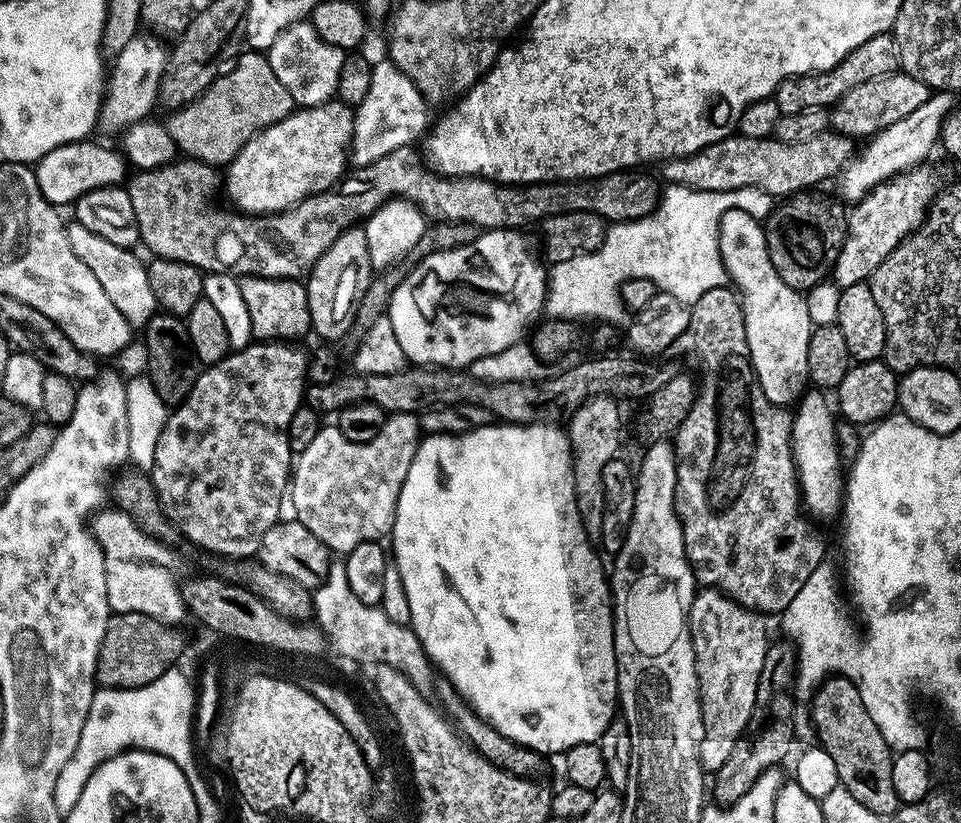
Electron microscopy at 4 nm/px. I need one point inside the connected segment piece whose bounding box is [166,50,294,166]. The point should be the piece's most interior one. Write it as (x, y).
(240, 103)

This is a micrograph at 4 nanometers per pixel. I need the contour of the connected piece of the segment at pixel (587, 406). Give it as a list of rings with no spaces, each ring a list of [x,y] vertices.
[[[591,396],[580,408],[571,413],[572,421],[566,424],[568,441],[572,447],[572,473],[574,494],[578,502],[578,514],[589,537],[599,537],[602,530],[602,514],[606,510],[606,498],[602,490],[602,470],[606,462],[617,459],[620,448],[620,408],[610,396]]]

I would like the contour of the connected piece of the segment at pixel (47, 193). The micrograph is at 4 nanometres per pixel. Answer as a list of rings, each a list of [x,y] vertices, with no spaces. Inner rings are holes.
[[[85,138],[55,147],[34,166],[42,196],[57,208],[63,208],[66,204],[73,205],[82,194],[89,193],[90,190],[118,186],[127,179],[128,163],[123,155],[117,149],[114,151],[90,141]]]

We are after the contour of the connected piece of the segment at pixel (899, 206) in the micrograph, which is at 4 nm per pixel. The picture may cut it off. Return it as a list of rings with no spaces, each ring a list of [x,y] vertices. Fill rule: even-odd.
[[[923,164],[913,166],[903,174],[885,180],[883,184],[877,184],[871,192],[851,205],[846,216],[844,245],[840,248],[834,269],[834,283],[837,288],[865,283],[871,277],[872,271],[923,224],[932,201],[938,195],[936,176],[930,165]]]

